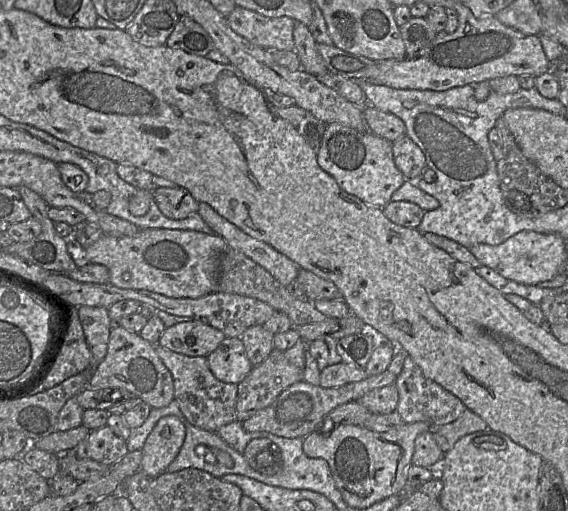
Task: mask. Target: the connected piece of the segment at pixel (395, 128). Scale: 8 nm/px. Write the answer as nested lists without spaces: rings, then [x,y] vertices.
[[[366,106],[363,109],[363,118],[367,130],[391,143],[406,135],[404,122],[392,113]]]

